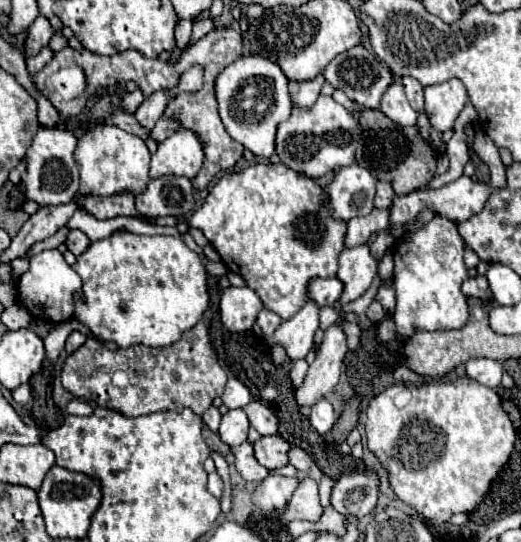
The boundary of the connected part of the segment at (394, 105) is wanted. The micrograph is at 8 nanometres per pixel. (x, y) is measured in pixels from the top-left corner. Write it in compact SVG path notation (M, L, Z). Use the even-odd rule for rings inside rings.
M400 80L392 82L392 86L388 86L388 90L382 96L380 110L392 122L396 122L400 126L414 126L418 122L418 112L410 108L406 94L404 94L404 86L400 84Z

